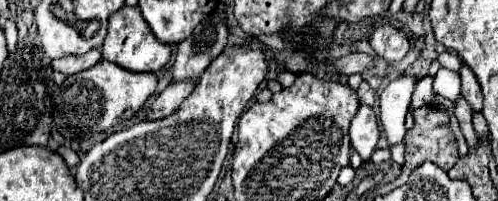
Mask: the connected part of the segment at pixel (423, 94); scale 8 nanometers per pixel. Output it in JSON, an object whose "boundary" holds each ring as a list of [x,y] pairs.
{"boundary":[[[425,75],[417,81],[415,85],[415,91],[413,91],[413,97],[411,97],[411,107],[417,109],[425,103],[431,103],[435,97],[435,91],[433,91],[433,77],[431,75]]]}

